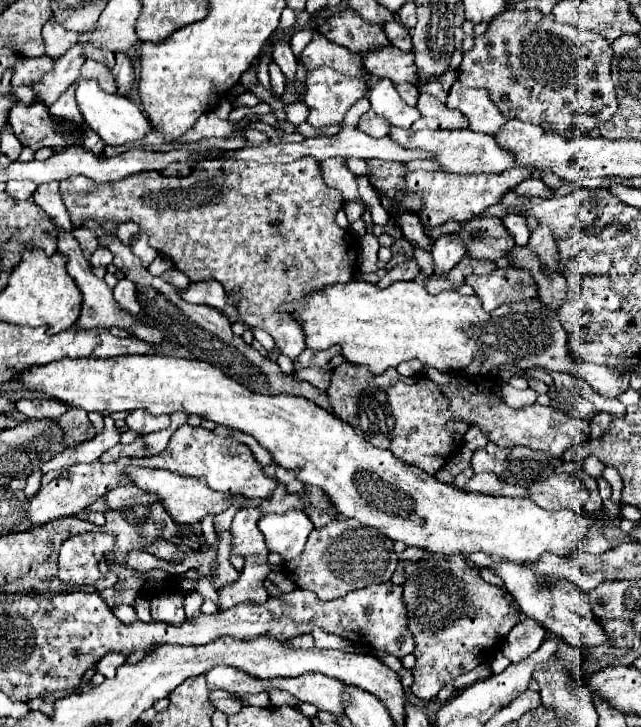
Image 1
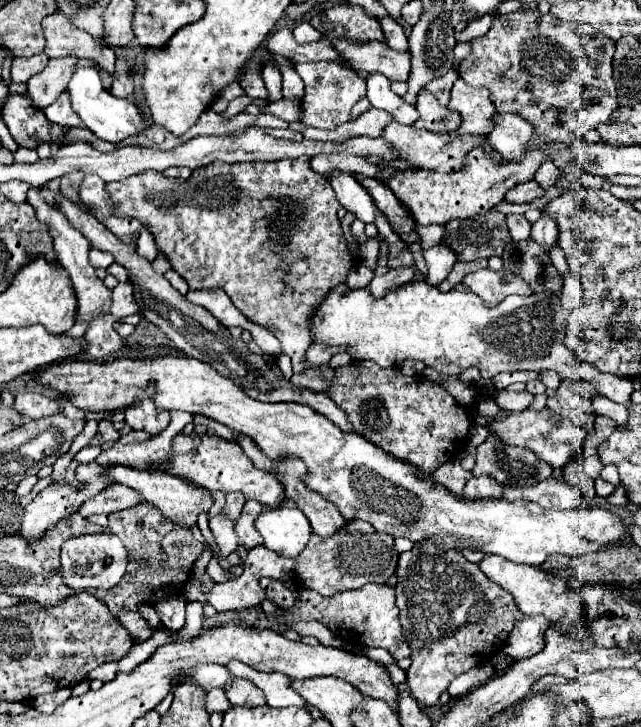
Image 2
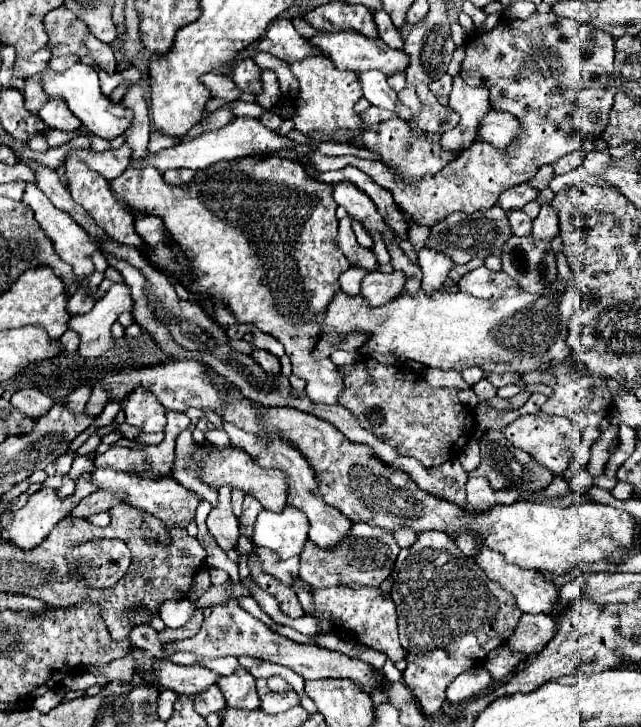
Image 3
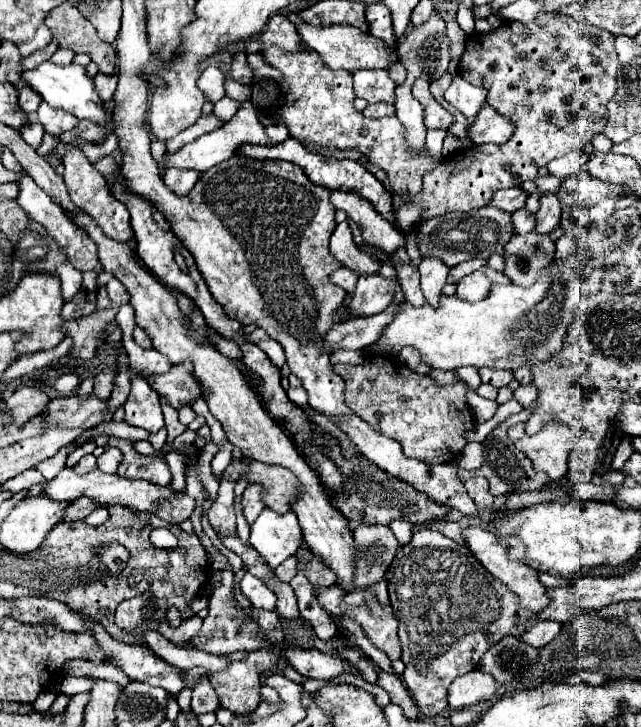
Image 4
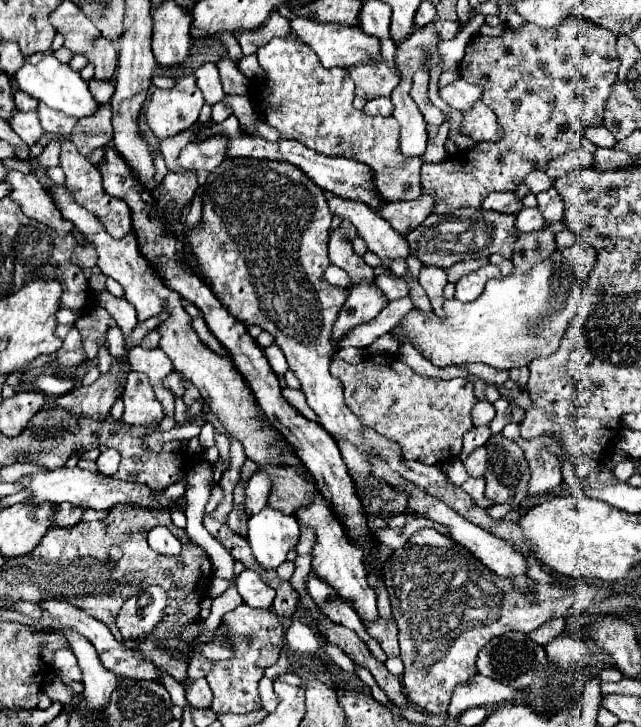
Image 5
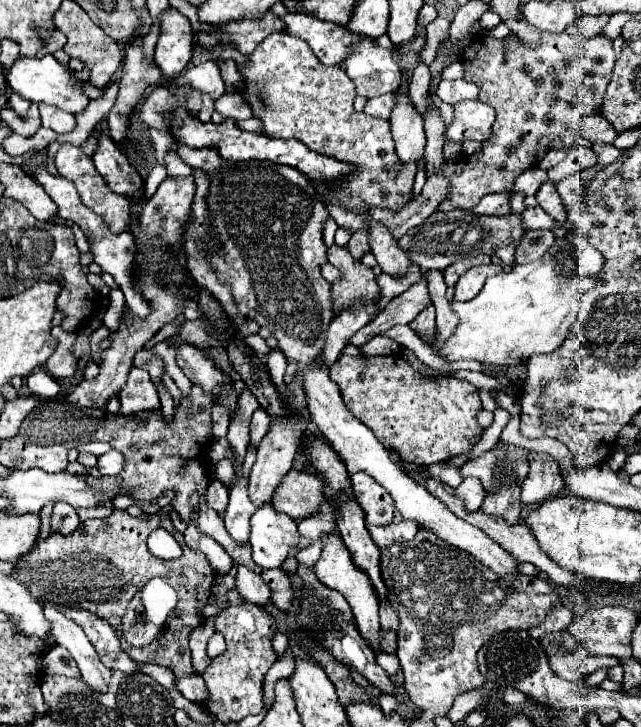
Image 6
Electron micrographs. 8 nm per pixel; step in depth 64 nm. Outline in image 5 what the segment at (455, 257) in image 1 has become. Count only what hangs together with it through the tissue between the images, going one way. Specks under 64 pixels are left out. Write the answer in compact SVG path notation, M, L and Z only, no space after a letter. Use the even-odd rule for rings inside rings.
M422 268L420 272L420 286L426 290L430 302L432 302L432 308L434 308L434 314L444 318L444 286L446 286L446 272L442 268Z

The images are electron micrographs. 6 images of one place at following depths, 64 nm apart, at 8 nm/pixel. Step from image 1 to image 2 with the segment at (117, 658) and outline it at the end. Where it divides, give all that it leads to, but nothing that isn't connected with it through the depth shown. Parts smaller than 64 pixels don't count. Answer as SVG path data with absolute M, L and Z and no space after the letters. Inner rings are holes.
M108 662L108 664L92 670L84 680L92 682L94 678L100 678L102 682L108 682L108 680L114 680L114 676L116 676L116 662Z

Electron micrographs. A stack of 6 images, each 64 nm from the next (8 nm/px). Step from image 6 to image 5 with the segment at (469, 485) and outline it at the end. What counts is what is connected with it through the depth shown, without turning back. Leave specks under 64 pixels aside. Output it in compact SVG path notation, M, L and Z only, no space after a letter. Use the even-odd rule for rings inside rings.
M468 478L468 480L462 484L462 490L472 498L472 502L474 502L474 504L488 508L488 500L486 500L486 496L484 496L484 486L486 486L486 482L484 482L484 480Z

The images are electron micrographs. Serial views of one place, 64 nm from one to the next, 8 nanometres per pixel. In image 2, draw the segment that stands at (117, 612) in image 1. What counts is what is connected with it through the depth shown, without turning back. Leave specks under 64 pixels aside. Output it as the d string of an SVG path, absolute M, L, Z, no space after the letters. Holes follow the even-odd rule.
M122 612L118 616L118 620L130 632L130 636L134 638L136 644L142 644L142 642L146 642L152 636L152 630L150 630L148 622L138 612Z

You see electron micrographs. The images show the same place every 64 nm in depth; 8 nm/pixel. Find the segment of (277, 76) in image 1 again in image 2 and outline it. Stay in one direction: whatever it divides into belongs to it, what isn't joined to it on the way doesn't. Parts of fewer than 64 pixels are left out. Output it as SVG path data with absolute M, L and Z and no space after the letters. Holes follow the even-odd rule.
M264 66L262 78L268 88L268 102L276 102L282 98L282 76L276 66Z

